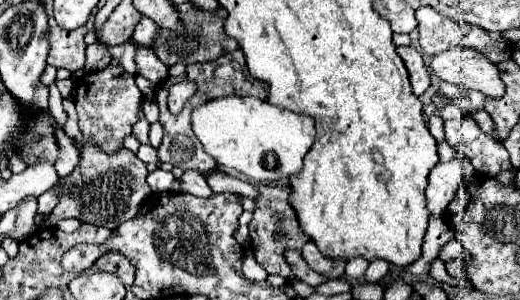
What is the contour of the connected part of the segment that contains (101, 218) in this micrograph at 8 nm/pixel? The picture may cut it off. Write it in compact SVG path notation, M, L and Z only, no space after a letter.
M74 106L64 108L68 114L68 120L64 124L64 132L72 136L78 144L82 144L80 150L80 162L78 166L64 178L58 178L58 204L52 212L58 220L64 218L76 218L82 220L84 224L96 224L108 230L114 230L120 226L120 222L126 222L134 218L148 194L152 194L150 186L146 184L146 164L136 158L134 152L126 150L116 150L114 154L106 154L100 148L88 144L82 136L82 132L76 128L76 110Z

